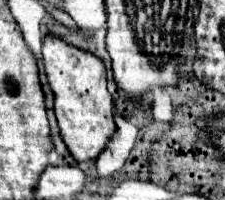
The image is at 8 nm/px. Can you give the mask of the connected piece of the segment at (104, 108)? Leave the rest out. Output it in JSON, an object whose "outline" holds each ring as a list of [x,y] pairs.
{"outline":[[[49,33],[43,37],[43,65],[45,65],[45,73],[47,73],[47,81],[49,87],[55,95],[55,115],[61,127],[61,137],[67,145],[67,149],[71,151],[71,155],[75,157],[75,161],[95,161],[95,157],[101,153],[101,149],[105,149],[111,133],[115,131],[115,123],[113,123],[113,99],[107,91],[107,79],[105,79],[105,65],[99,57],[85,53],[69,43],[65,43],[61,37]]]}

